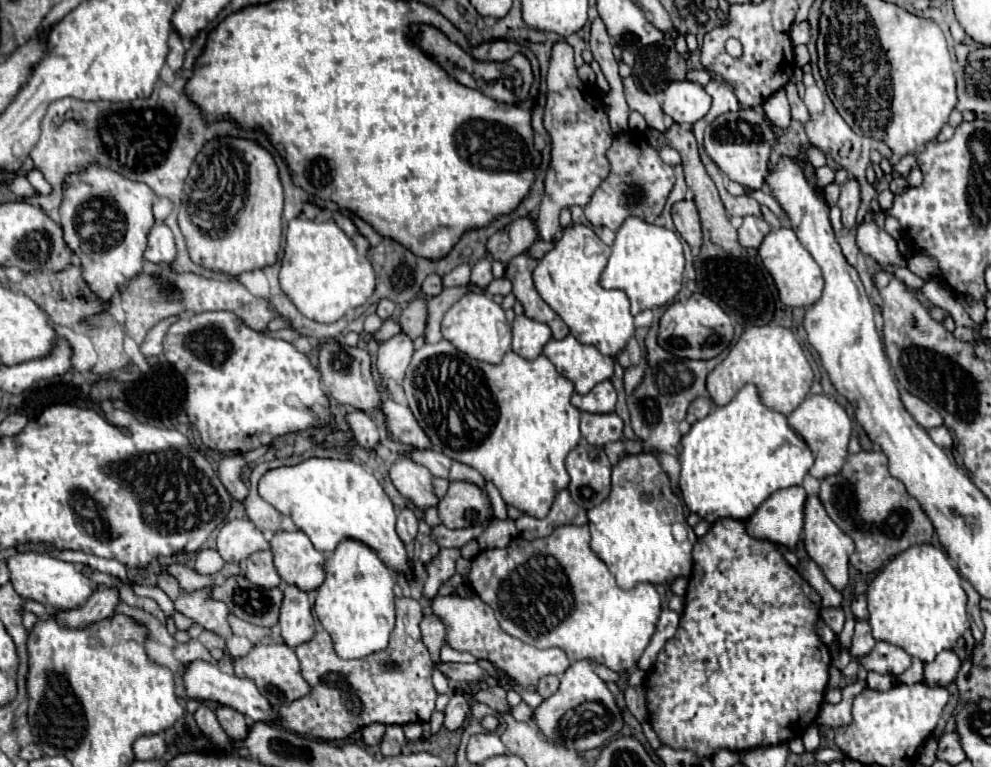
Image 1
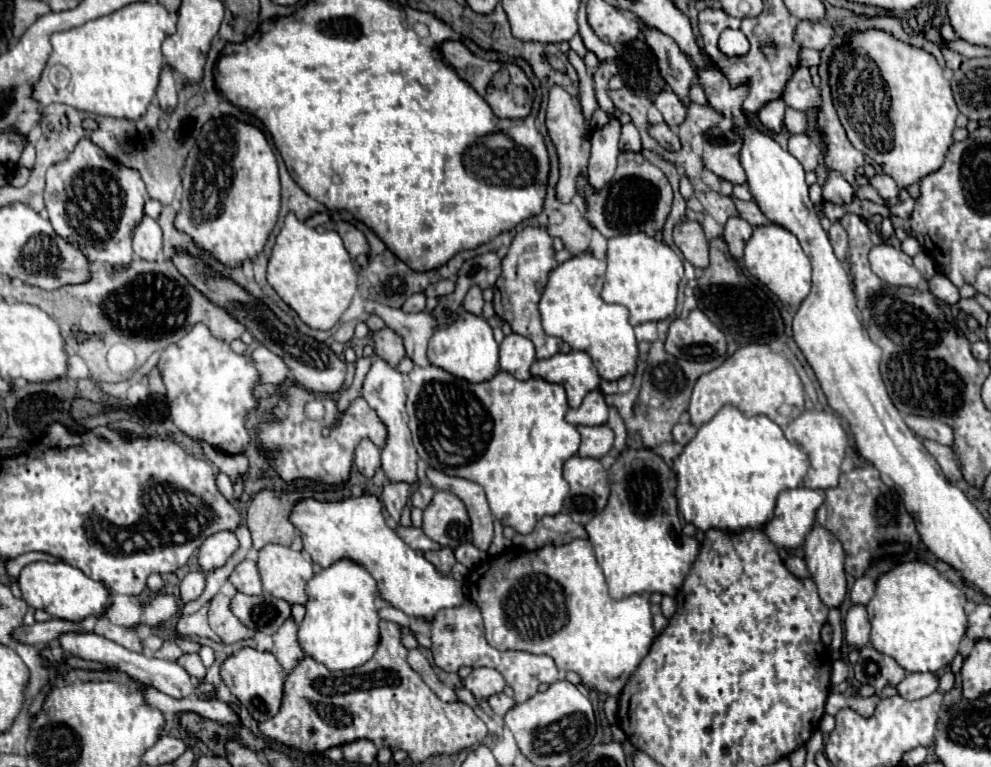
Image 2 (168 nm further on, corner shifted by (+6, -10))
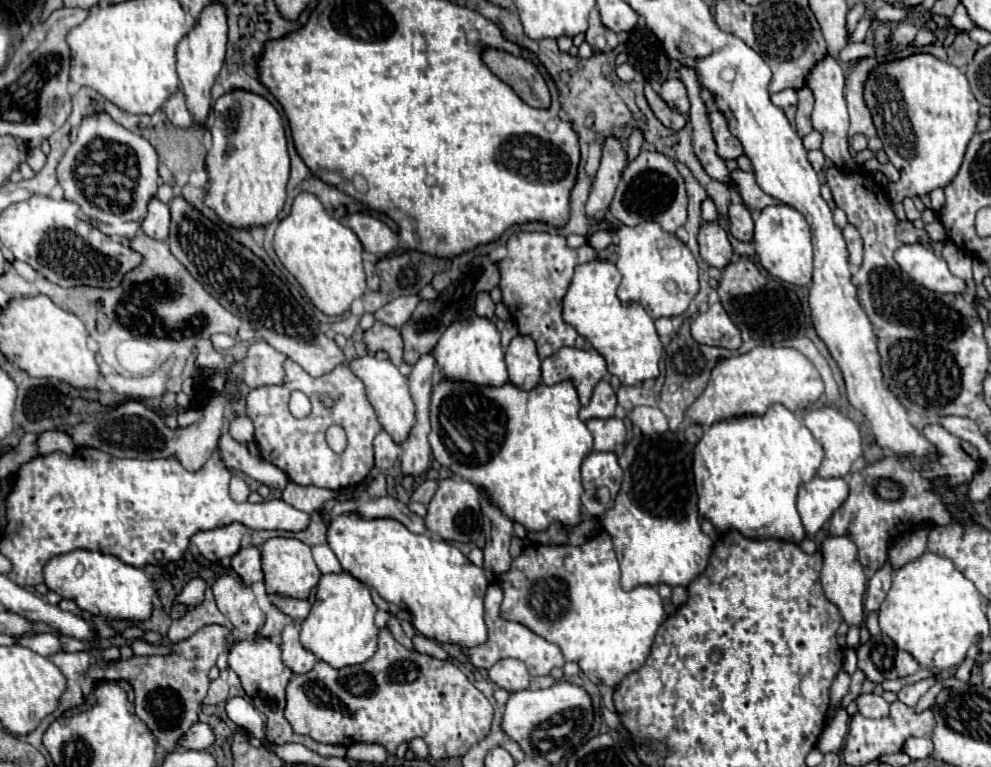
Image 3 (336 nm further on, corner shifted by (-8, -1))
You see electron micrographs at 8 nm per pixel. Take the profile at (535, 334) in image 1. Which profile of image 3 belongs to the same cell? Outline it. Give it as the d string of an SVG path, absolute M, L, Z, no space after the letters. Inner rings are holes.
M516 335L510 341L504 359L510 383L518 383L522 391L530 391L530 387L540 383L540 359L536 353L536 343L530 337Z

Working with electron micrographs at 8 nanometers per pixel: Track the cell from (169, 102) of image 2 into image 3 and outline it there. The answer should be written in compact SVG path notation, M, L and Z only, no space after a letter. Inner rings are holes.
M182 91L174 93L174 95L166 101L166 105L164 105L162 109L164 109L168 121L170 121L174 127L186 129L186 127L192 125L192 115L190 115L190 111L186 109L186 101L184 101Z

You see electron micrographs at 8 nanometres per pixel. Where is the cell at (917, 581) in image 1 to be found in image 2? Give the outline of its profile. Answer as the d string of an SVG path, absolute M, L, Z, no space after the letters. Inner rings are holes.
M924 560L894 566L876 582L876 594L866 604L872 624L872 646L892 656L906 672L938 672L948 666L966 634L966 594Z

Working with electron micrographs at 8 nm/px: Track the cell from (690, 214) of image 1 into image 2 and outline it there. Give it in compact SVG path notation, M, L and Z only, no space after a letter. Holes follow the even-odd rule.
M682 220L674 226L674 244L682 250L684 258L696 268L708 266L708 240L702 226L692 220Z

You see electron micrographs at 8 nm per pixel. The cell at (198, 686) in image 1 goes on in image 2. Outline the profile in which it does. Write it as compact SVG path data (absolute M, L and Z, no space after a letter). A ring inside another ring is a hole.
M86 632L86 634L64 634L60 638L60 646L72 654L72 656L78 656L78 658L84 658L84 660L94 660L94 662L102 662L106 664L108 668L112 670L120 670L120 672L126 672L128 676L132 676L134 680L146 684L146 686L152 686L176 700L182 700L182 698L188 698L188 696L196 696L198 700L216 700L216 688L210 684L210 682L204 682L204 680L194 680L184 666L176 664L176 662L168 662L168 660L158 660L150 654L144 654L144 652L130 652L122 646L118 646L116 642L110 642L106 640L104 636L98 636L94 632Z

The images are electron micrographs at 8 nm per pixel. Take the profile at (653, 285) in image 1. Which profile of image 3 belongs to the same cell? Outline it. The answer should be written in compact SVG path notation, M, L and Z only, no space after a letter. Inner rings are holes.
M654 221L640 223L636 227L596 223L596 229L614 229L618 237L618 261L616 267L622 275L618 287L618 299L622 305L640 303L652 319L682 315L690 301L696 297L698 285L698 263L690 249L672 233L662 231Z

